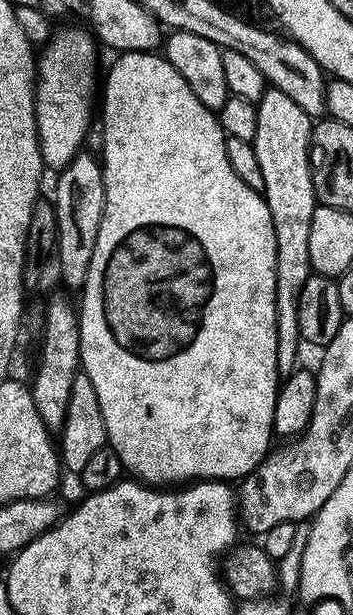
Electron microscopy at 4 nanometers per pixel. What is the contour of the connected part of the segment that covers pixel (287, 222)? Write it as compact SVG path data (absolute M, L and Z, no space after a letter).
M268 88L257 103L257 135L253 144L265 179L261 192L267 198L269 215L273 215L273 231L277 239L277 367L283 375L294 373L300 364L297 303L301 299L301 287L305 287L313 275L309 263L309 227L313 224L317 202L311 178L312 128L313 118L275 88Z

